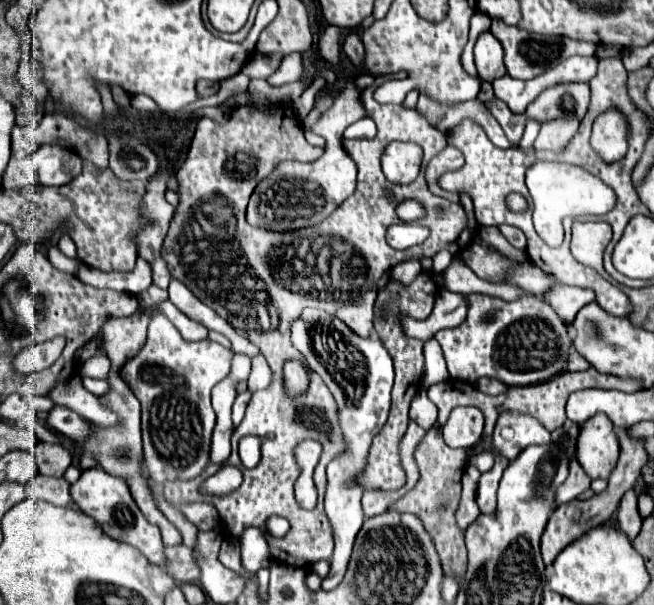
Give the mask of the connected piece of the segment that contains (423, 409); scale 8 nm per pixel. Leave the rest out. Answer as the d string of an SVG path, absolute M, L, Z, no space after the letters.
M418 391L418 395L414 395L416 399L412 401L412 407L410 407L410 417L420 425L424 427L426 431L432 429L436 425L436 419L438 419L438 411L434 407L434 403L430 403L430 399L426 397L426 391Z

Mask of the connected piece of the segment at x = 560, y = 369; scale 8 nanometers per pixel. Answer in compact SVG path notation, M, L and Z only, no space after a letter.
M470 293L466 295L466 303L468 303L466 321L454 329L442 329L436 333L436 341L444 351L444 359L448 363L452 379L476 383L476 379L480 377L492 377L512 387L512 385L542 383L566 371L572 353L572 337L568 333L566 321L556 315L556 311L542 295L522 293L514 301L502 301L490 295Z

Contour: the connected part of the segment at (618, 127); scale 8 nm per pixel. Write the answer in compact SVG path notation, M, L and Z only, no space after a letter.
M606 111L594 121L592 147L608 161L618 161L626 155L626 121L620 111Z

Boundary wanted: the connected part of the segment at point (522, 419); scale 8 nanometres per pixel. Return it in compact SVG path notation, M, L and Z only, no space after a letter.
M504 411L498 417L492 439L494 449L498 449L502 455L508 455L512 461L526 449L526 445L550 443L550 433L536 417L528 413Z

